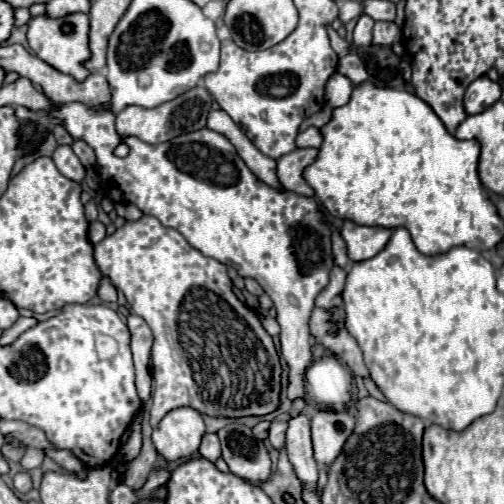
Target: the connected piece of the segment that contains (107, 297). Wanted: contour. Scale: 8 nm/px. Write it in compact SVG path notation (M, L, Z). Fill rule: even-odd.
M103 277L103 281L101 281L101 285L99 285L97 295L99 295L99 299L105 301L105 303L117 301L117 291L115 291L115 287L109 283L109 279L105 279L105 277Z

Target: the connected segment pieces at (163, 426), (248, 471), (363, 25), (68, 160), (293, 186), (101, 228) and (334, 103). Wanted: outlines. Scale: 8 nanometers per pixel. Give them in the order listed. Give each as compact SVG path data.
M179 407L169 411L153 429L153 445L167 461L177 461L197 453L203 433L203 417L191 407Z
M229 423L219 431L223 459L229 471L249 483L263 483L271 475L271 459L265 443L259 441L249 427Z
M361 15L359 17L359 23L355 27L355 33L353 33L353 43L357 47L363 47L363 45L369 45L371 43L371 29L373 29L373 19L367 17L367 15Z
M59 145L53 153L53 161L59 169L61 175L65 175L67 179L75 181L75 183L83 183L85 179L85 167L81 165L81 161L77 159L77 155L71 151L71 147L67 145Z
M313 147L295 149L277 161L277 177L287 191L293 191L305 197L315 197L315 191L305 181L303 171L317 159L317 153L319 149L313 149Z
M99 221L92 222L89 227L89 236L93 244L97 244L106 237L106 227Z
M335 73L331 75L331 79L327 81L327 87L325 87L325 99L327 99L327 105L329 107L343 107L349 99L351 99L351 93L353 93L353 85L347 77Z

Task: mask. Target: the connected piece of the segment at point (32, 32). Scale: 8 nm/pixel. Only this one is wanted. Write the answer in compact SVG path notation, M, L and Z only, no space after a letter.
M37 15L31 17L29 21L29 31L27 31L27 41L29 47L51 67L55 67L61 73L69 73L73 75L77 81L83 81L89 71L83 69L83 61L91 55L87 49L87 33L89 33L89 17L49 17L49 15Z

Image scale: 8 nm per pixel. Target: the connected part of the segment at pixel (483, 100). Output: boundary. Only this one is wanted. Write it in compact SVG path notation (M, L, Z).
M483 75L483 77L475 79L465 91L465 99L463 99L465 113L467 115L483 113L487 107L491 107L495 101L499 101L499 97L501 97L499 83L491 81L487 75Z

